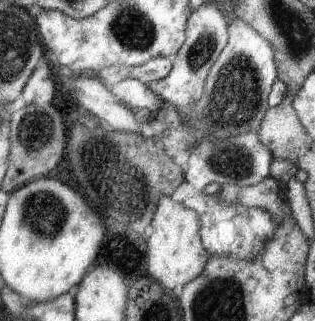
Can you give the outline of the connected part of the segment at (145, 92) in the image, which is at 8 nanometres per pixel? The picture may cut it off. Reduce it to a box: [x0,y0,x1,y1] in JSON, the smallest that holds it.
[111,79,161,111]

